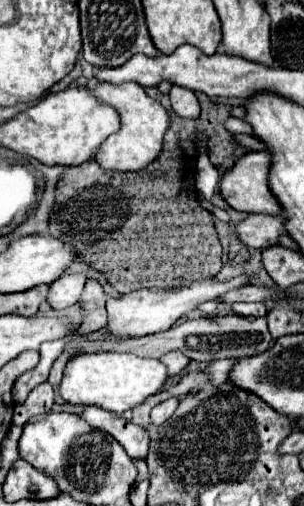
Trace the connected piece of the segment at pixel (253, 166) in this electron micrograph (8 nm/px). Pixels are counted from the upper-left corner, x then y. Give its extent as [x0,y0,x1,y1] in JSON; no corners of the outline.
[219,151,281,215]

